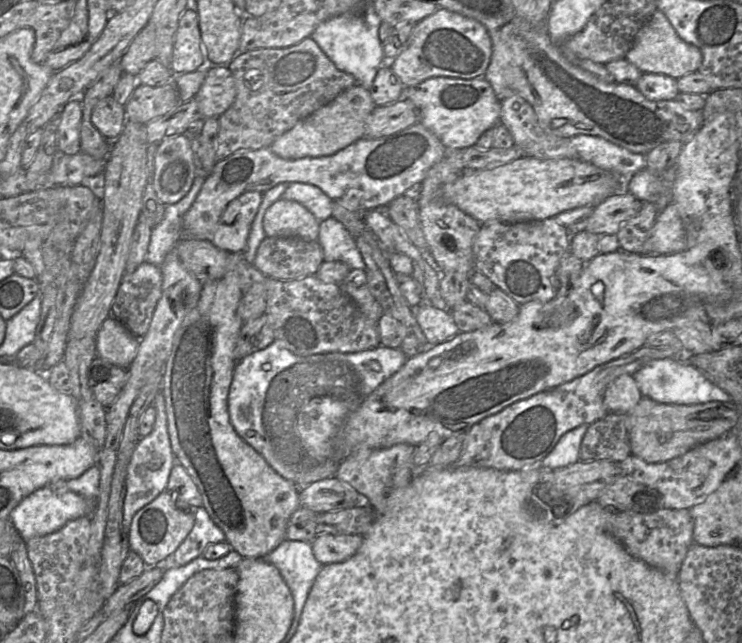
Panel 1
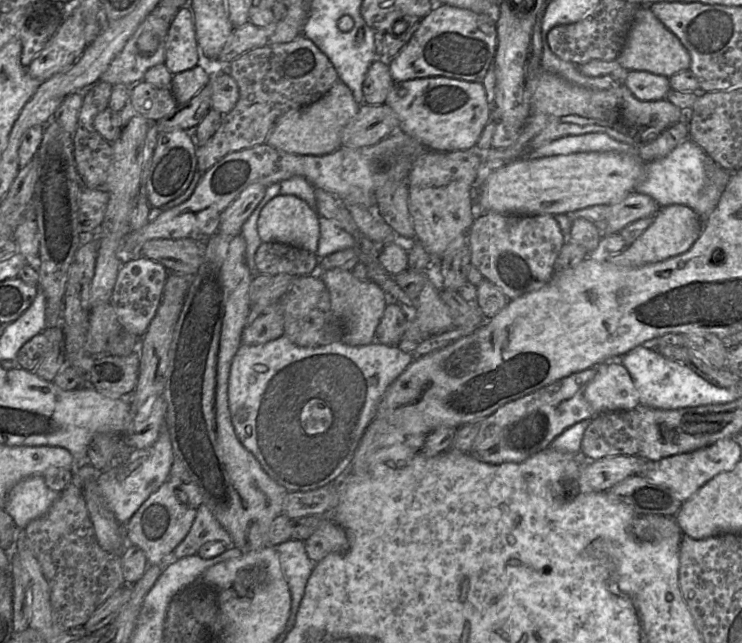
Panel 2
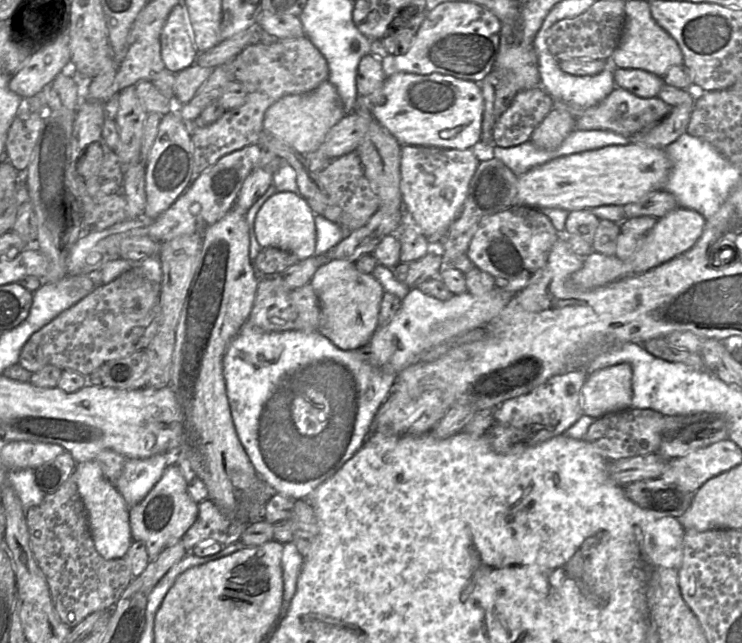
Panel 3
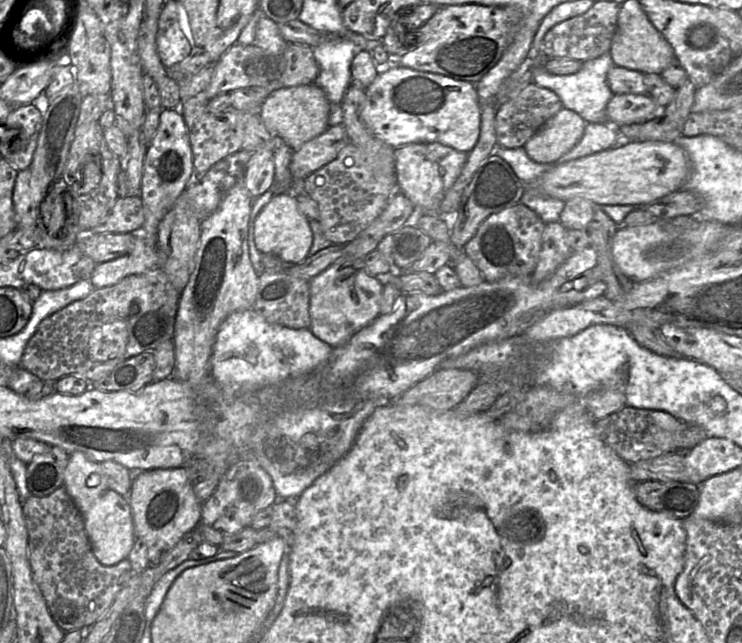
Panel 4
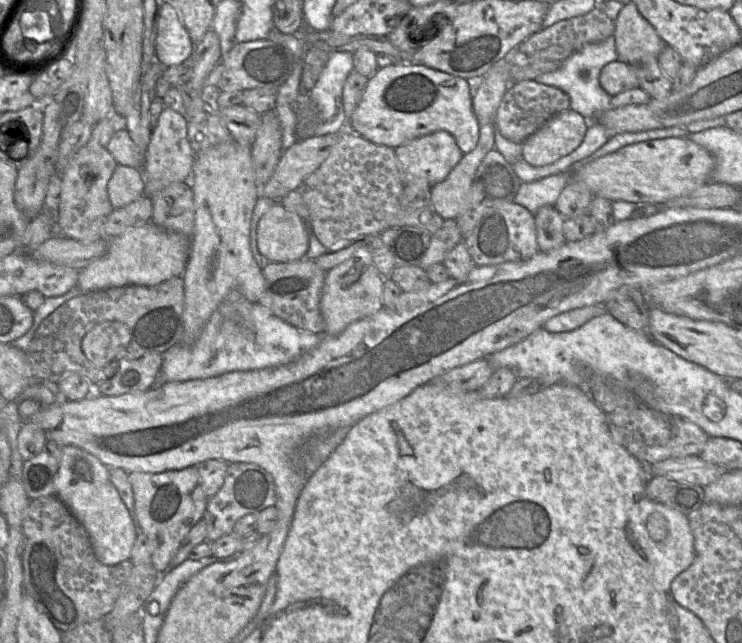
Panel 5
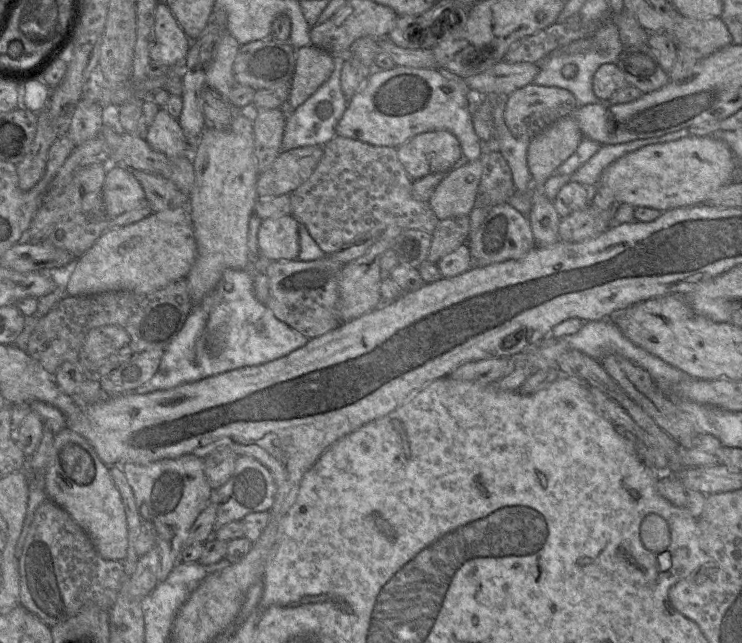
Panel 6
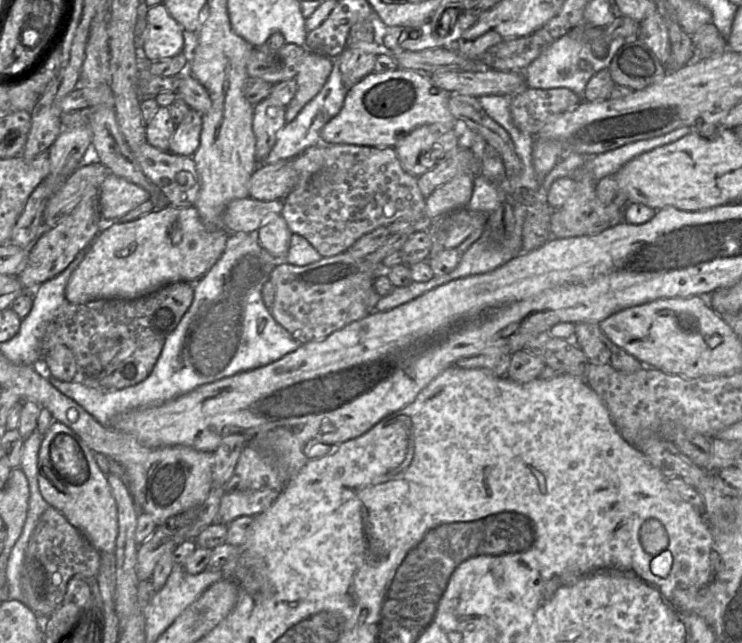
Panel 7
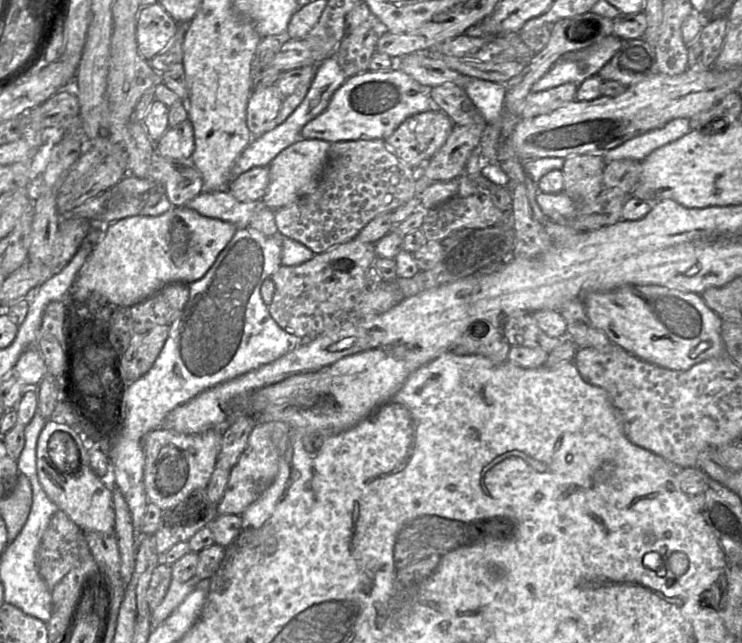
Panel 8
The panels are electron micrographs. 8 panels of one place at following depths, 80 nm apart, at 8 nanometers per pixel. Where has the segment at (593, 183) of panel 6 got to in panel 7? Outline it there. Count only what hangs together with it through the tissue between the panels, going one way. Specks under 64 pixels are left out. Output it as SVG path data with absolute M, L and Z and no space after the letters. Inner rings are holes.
M683 126L666 134L625 144L619 148L588 157L589 171L596 182L616 172L633 158L656 147L677 141L690 133L690 127Z

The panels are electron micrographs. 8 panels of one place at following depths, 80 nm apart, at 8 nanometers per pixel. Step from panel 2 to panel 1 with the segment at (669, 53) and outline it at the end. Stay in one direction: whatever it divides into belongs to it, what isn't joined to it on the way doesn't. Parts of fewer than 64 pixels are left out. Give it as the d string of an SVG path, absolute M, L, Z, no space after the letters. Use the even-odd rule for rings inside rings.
M657 10L637 33L625 59L642 73L663 74L678 79L686 74L698 71L702 63L702 54L699 48L684 42L667 17Z

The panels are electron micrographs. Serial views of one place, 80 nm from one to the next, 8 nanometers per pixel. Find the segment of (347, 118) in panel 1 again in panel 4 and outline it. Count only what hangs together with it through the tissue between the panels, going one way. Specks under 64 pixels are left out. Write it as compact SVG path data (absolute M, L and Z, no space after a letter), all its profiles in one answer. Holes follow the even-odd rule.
M314 83L275 90L265 99L260 110L260 117L265 127L273 135L281 137L294 151L327 130L329 127L329 114L330 103L325 92Z

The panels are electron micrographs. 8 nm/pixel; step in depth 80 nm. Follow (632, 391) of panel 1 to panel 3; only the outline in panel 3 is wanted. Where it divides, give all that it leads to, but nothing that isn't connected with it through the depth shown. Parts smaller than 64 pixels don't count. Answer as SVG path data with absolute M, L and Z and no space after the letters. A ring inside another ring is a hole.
M619 363L588 373L581 390L583 414L593 419L631 407L632 368Z

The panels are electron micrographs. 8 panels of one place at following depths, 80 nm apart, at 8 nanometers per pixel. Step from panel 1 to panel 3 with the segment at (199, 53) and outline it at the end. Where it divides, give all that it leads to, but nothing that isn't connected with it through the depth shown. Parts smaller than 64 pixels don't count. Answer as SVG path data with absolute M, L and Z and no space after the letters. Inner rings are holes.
M179 4L170 12L160 36L161 58L165 68L177 74L195 64L198 51L187 9Z

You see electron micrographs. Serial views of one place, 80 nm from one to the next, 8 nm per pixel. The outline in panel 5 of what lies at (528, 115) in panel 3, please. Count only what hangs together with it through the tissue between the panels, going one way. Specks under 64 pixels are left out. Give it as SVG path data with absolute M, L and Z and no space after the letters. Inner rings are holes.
M526 80L510 85L494 118L495 127L506 139L523 144L554 116L570 109L570 98L562 90Z

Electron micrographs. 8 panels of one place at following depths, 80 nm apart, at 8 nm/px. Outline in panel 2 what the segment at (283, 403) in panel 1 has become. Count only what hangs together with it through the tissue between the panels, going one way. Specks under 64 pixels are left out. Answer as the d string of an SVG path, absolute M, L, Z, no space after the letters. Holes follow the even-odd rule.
M281 336L261 345L242 344L231 362L228 380L228 406L235 434L241 444L256 458L263 470L287 492L305 492L337 482L348 471L362 435L374 418L387 388L412 361L412 353L404 352L397 346L378 343L376 340L362 346L349 346L343 342L334 342L322 346L301 347L292 343L286 336Z

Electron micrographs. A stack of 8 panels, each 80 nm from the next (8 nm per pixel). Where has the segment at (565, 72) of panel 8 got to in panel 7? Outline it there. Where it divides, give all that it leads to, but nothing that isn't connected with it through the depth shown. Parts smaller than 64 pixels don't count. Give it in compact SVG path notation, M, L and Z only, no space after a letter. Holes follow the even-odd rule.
M569 32L548 45L541 55L524 70L525 85L535 89L567 88L583 100L585 88L591 77L602 69L608 68L615 53L625 44L627 39L618 36L608 45L608 52L604 58L598 58L593 54L593 42L576 40ZM581 60L590 63L590 70L579 68Z

